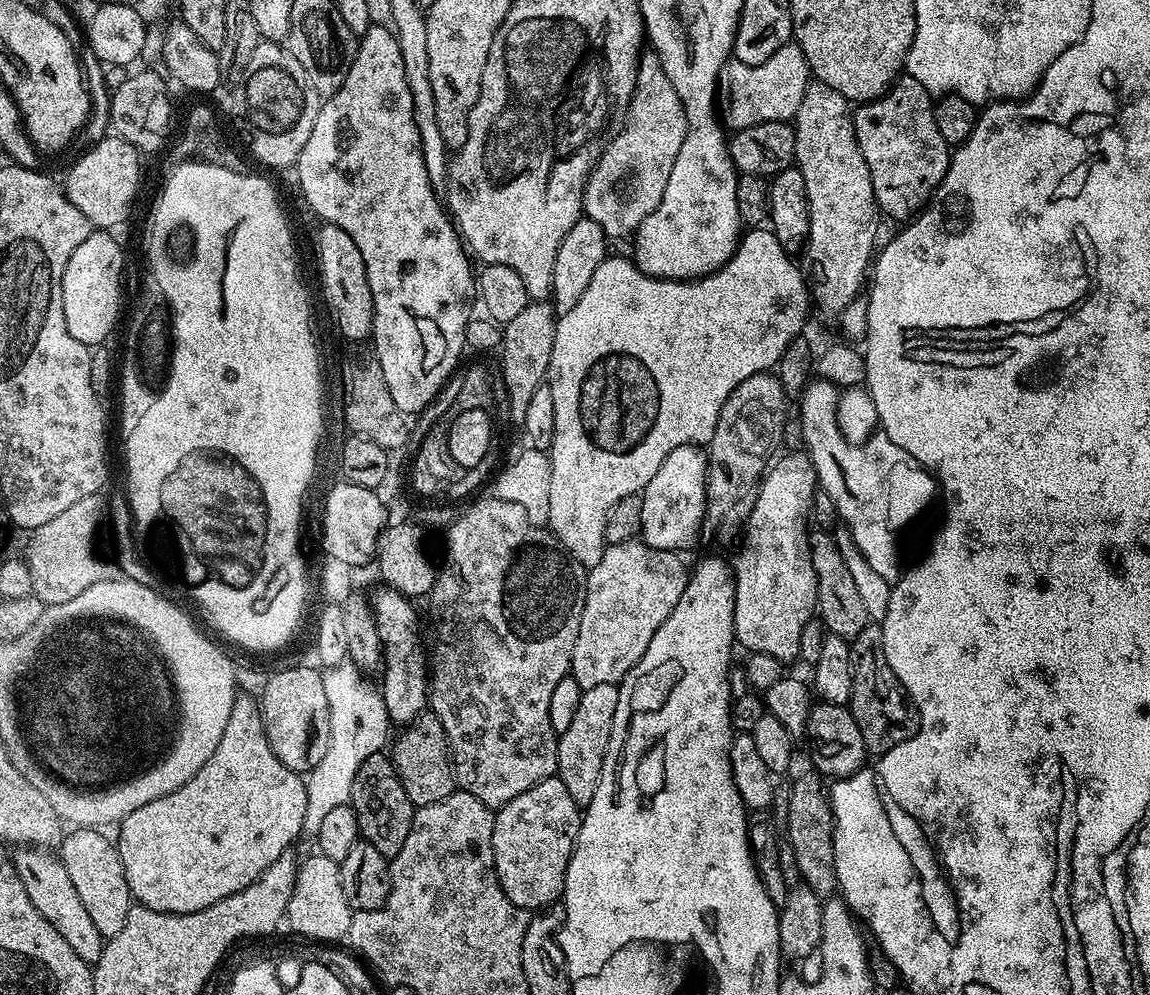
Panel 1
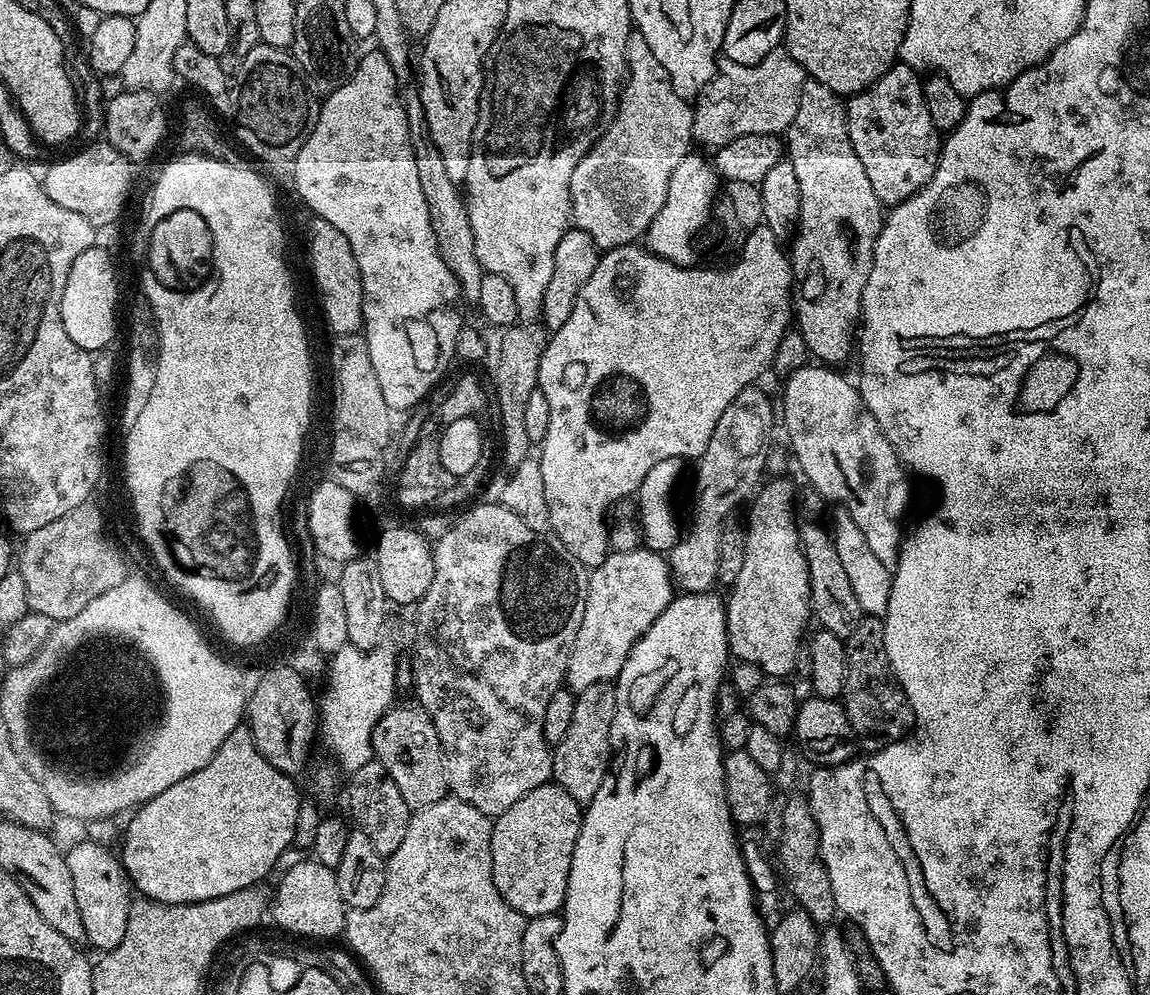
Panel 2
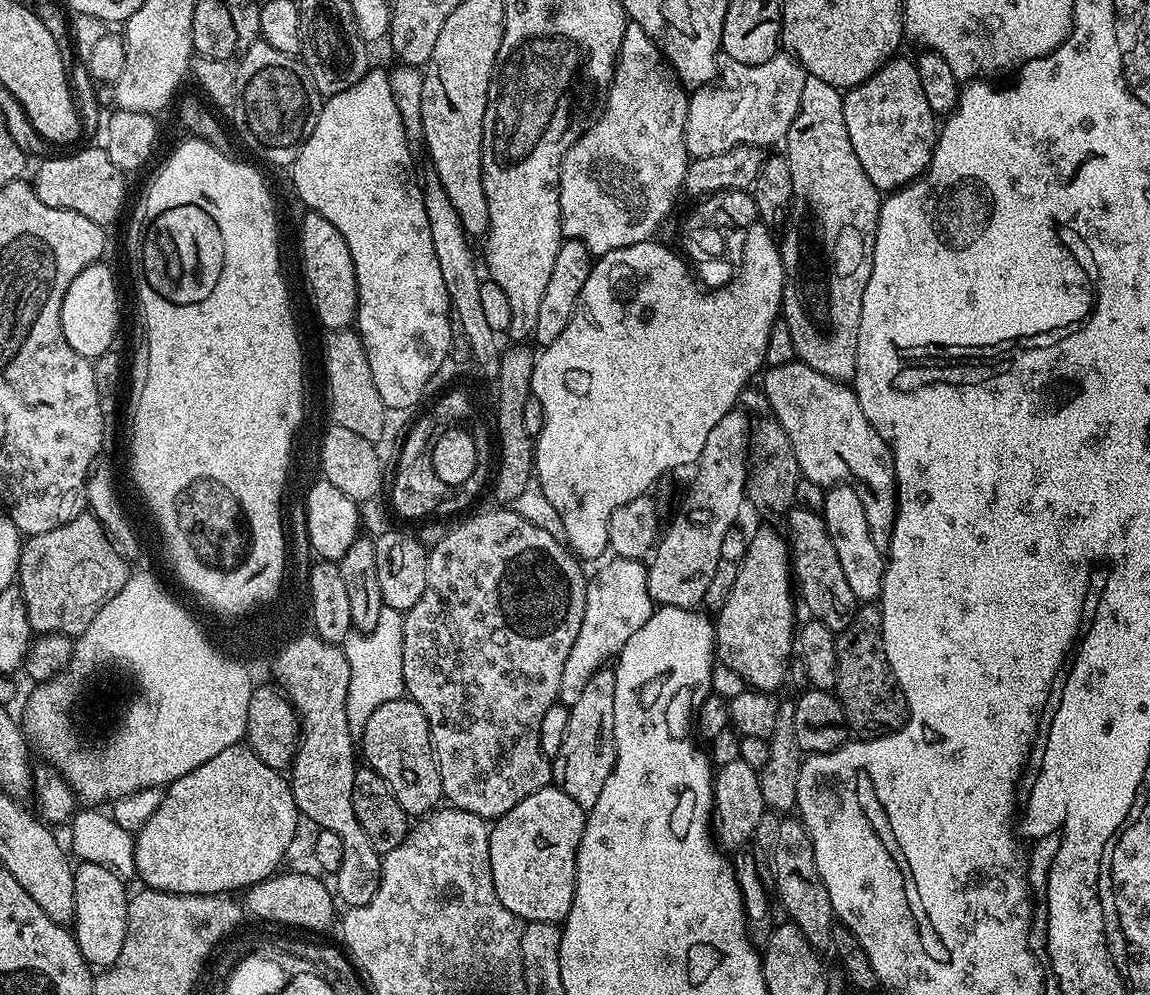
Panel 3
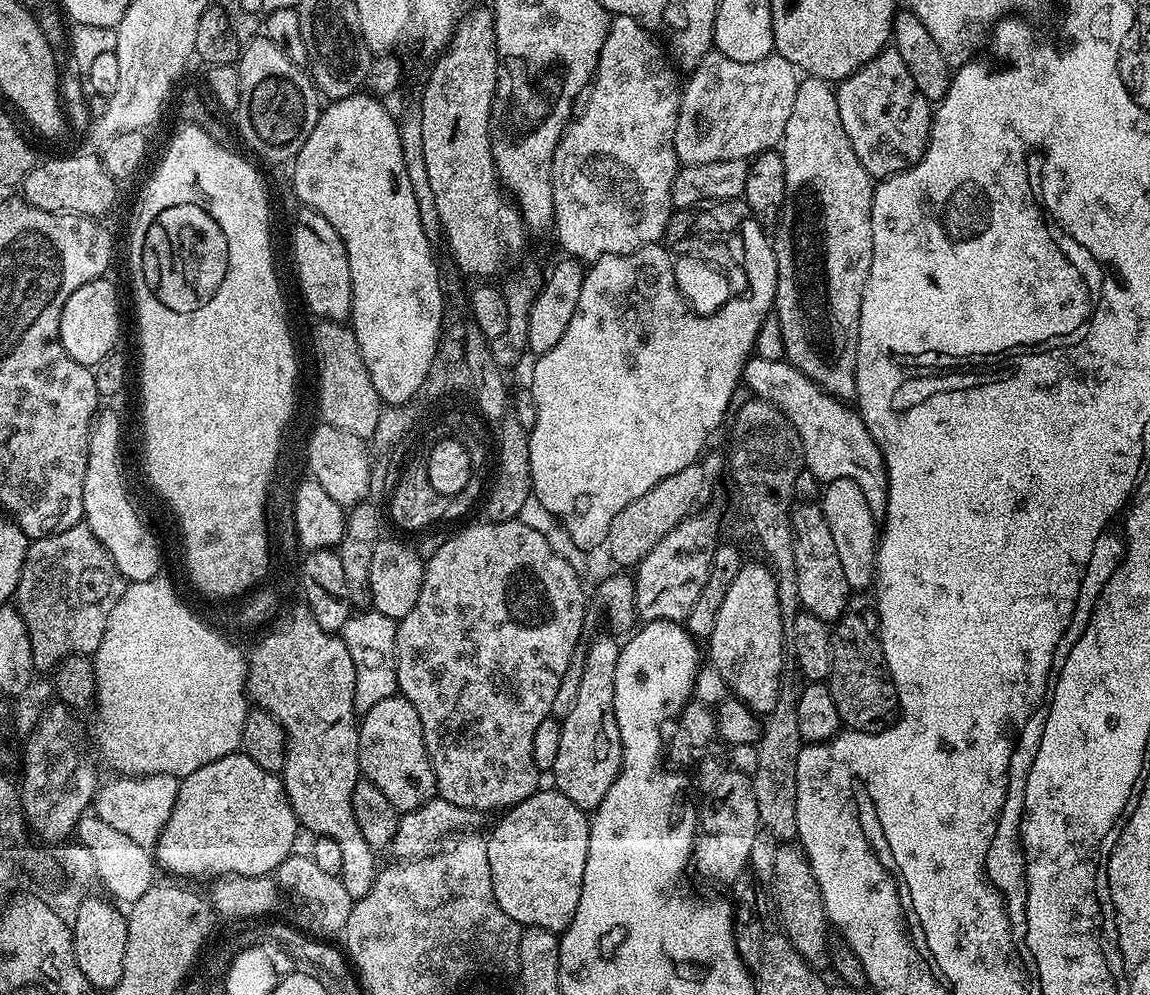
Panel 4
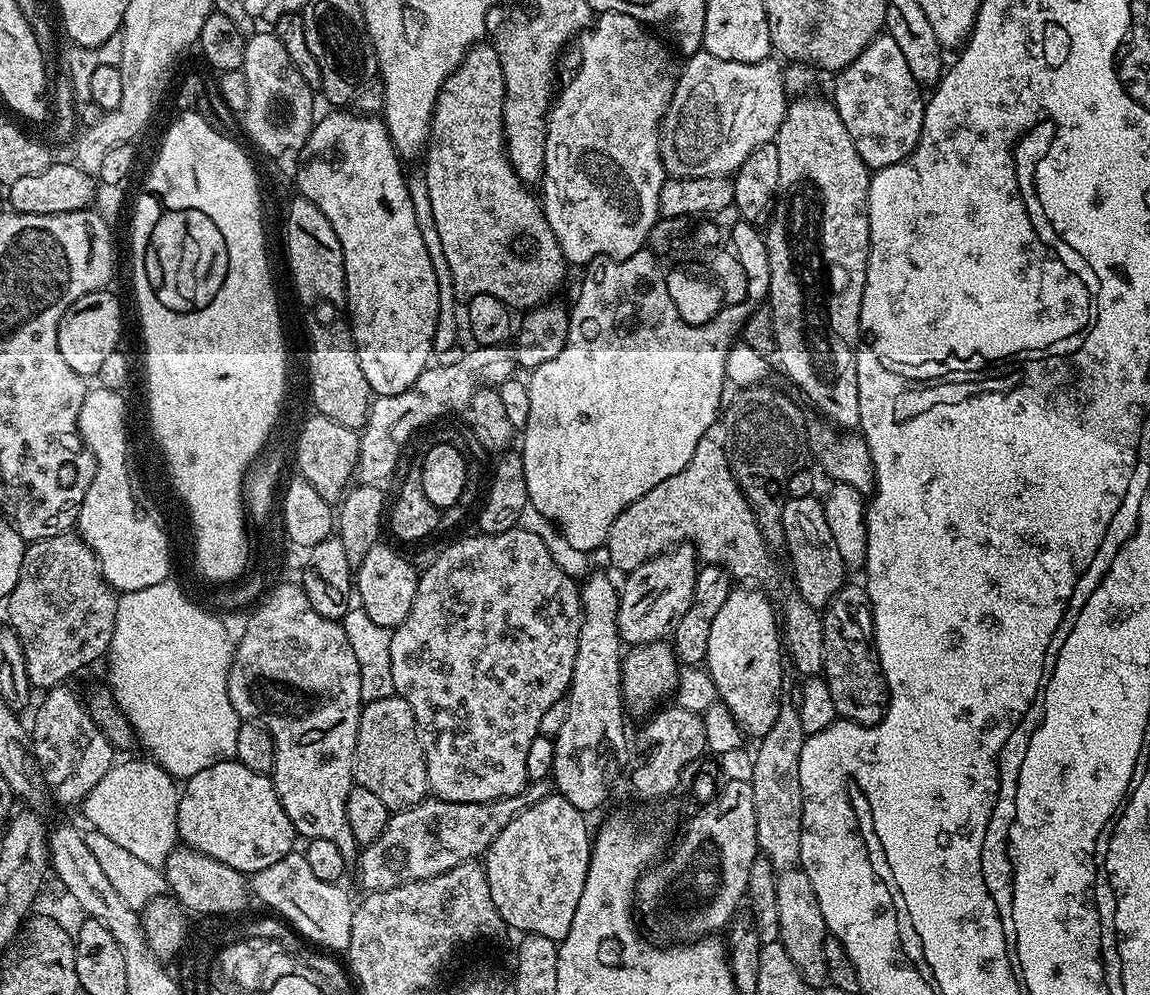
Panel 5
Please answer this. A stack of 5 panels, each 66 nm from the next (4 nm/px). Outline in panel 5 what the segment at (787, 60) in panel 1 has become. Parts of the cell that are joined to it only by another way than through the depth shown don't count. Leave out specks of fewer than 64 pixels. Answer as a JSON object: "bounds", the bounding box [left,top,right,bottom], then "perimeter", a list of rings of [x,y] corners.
{"bounds":[660,50,790,178],"perimeter":[[[701,50],[683,62],[684,69],[679,69],[676,89],[660,125],[660,157],[665,173],[672,178],[735,173],[758,146],[773,143],[782,126],[790,93],[784,86],[781,61],[730,62]]]}

